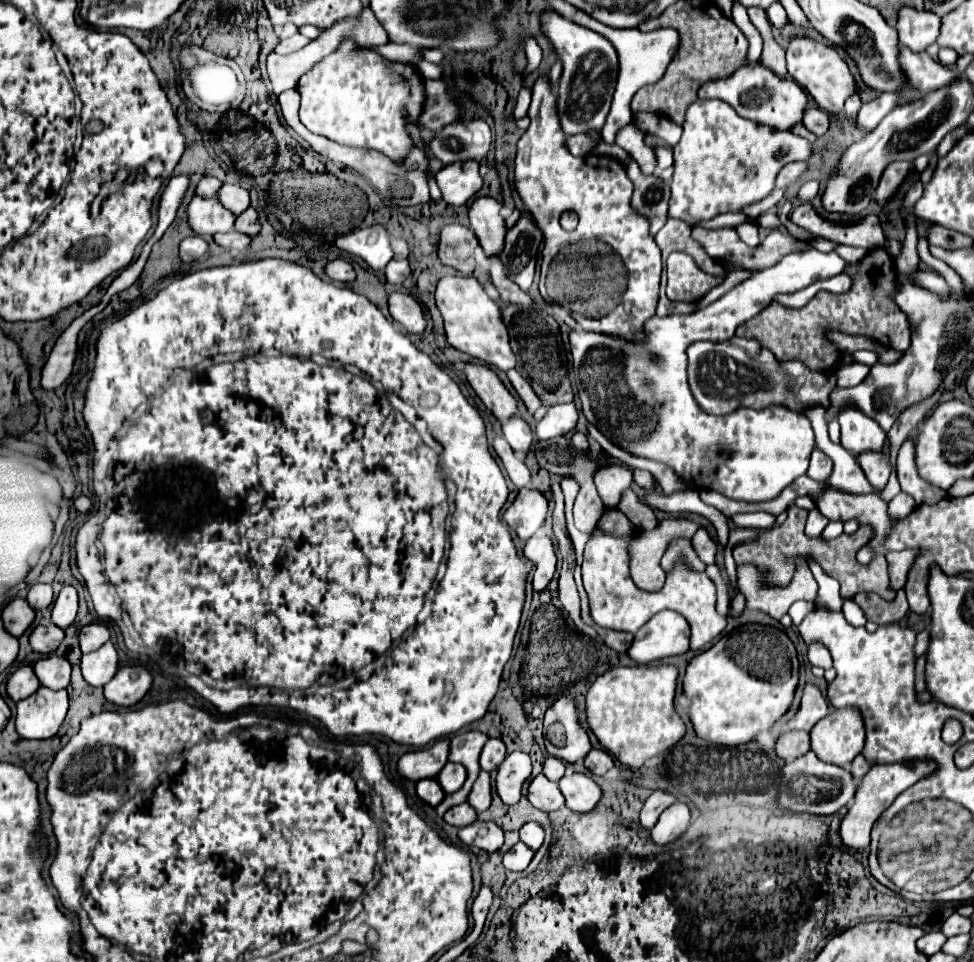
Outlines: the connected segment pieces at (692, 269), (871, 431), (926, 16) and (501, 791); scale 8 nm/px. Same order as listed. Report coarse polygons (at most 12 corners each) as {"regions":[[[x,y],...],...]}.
{"regions":[[[672,252],[666,260],[668,298],[698,302],[726,274],[702,272],[694,258]],[[842,408],[842,446],[882,450],[886,432],[862,410]],[[904,6],[898,40],[912,52],[932,46],[942,18]],[[512,752],[498,768],[496,790],[518,804],[532,774],[526,752]]]}

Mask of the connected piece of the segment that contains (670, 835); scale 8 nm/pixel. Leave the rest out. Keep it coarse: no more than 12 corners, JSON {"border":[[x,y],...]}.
{"border":[[676,802],[652,828],[656,844],[682,838],[690,824],[690,806]]}

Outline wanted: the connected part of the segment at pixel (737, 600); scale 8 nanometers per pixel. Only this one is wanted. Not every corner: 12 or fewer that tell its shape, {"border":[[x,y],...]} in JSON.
{"border":[[736,592],[728,616],[738,618],[746,608],[746,598]]}

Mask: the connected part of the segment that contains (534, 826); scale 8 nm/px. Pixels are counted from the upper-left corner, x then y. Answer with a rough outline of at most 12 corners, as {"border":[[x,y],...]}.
{"border":[[538,822],[524,824],[520,840],[538,850],[544,830]]}

